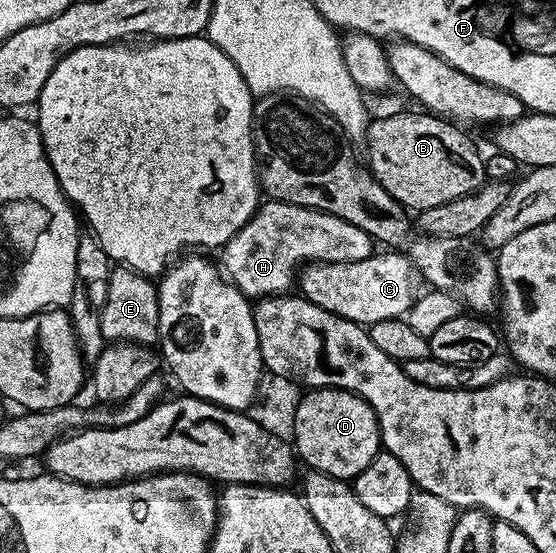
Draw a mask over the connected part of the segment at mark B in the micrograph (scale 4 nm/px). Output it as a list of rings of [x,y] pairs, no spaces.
[[[422,110],[417,111],[418,112],[394,112],[391,116],[380,117],[379,120],[371,119],[366,129],[364,145],[366,144],[366,156],[370,159],[370,161],[368,161],[369,170],[380,182],[380,186],[384,186],[384,190],[388,190],[388,194],[392,194],[392,198],[397,204],[401,204],[403,209],[411,210],[410,208],[414,208],[413,210],[423,212],[432,206],[441,206],[443,202],[452,202],[452,198],[464,198],[464,194],[472,194],[481,184],[487,183],[486,161],[483,153],[478,153],[477,146],[462,133],[465,131],[463,131],[457,123],[451,122],[440,116],[427,114]]]

